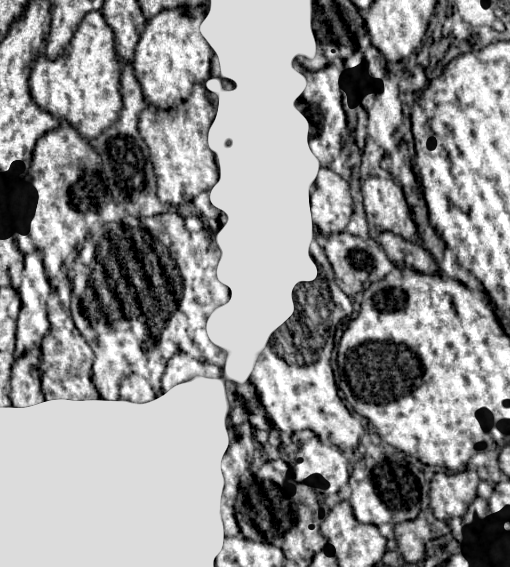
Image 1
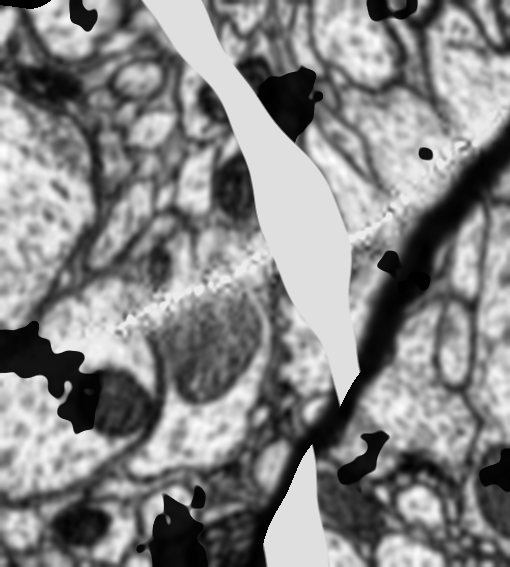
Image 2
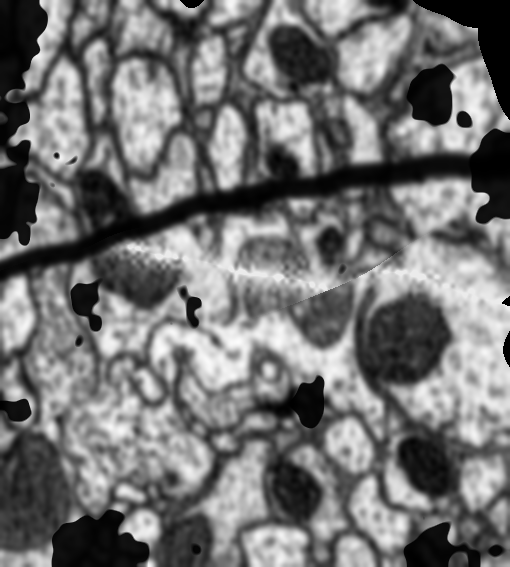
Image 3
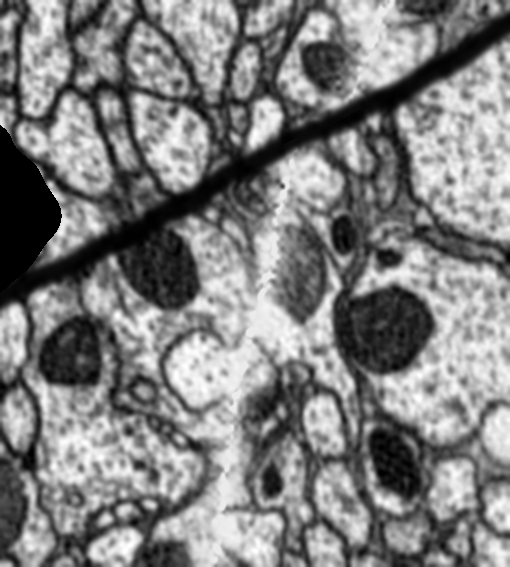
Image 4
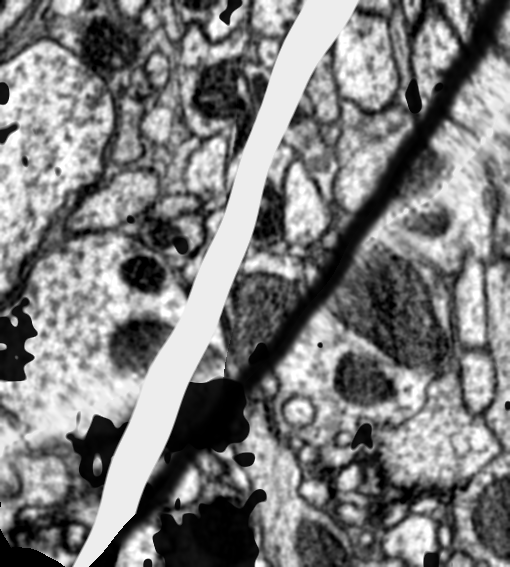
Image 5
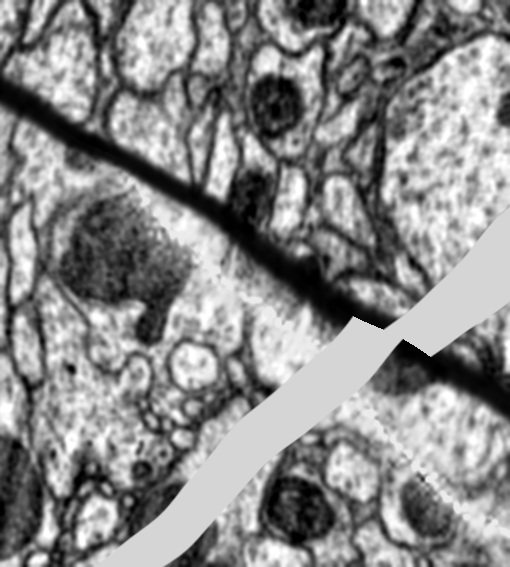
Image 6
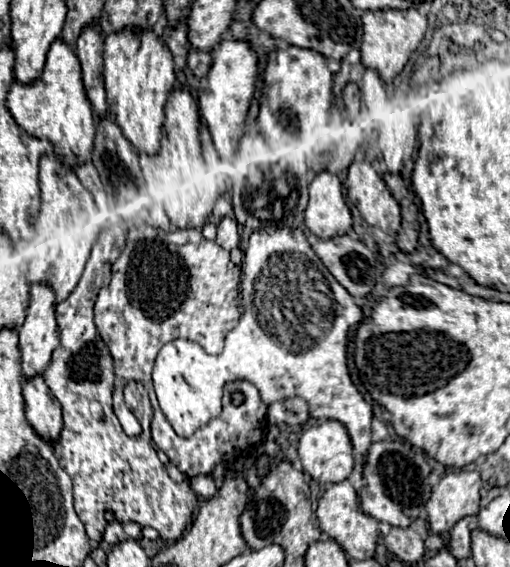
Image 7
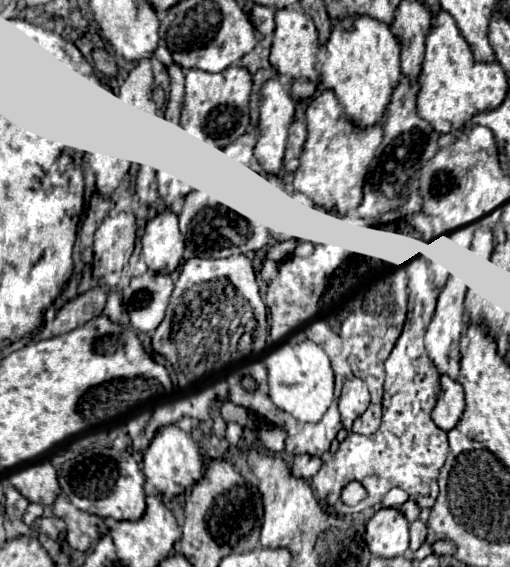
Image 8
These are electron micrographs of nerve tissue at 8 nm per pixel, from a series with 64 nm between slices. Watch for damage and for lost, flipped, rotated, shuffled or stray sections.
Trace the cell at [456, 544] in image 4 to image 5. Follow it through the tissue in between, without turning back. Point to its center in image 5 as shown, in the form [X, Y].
[8, 481]

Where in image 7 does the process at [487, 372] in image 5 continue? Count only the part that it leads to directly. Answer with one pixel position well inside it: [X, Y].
[44, 412]

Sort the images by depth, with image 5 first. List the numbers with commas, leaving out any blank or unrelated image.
5, 2, 6, 1, 8, 3, 7, 4

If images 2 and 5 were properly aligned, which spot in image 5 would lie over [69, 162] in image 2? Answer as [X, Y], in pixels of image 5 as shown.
[92, 125]

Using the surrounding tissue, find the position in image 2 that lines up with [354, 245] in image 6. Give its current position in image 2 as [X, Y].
[116, 251]

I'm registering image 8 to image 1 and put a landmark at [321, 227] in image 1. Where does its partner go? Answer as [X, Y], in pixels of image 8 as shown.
[174, 261]

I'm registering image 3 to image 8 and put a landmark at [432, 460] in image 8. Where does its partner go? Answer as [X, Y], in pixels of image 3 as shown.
[79, 445]

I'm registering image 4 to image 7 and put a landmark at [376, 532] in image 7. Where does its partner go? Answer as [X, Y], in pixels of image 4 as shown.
[372, 522]

